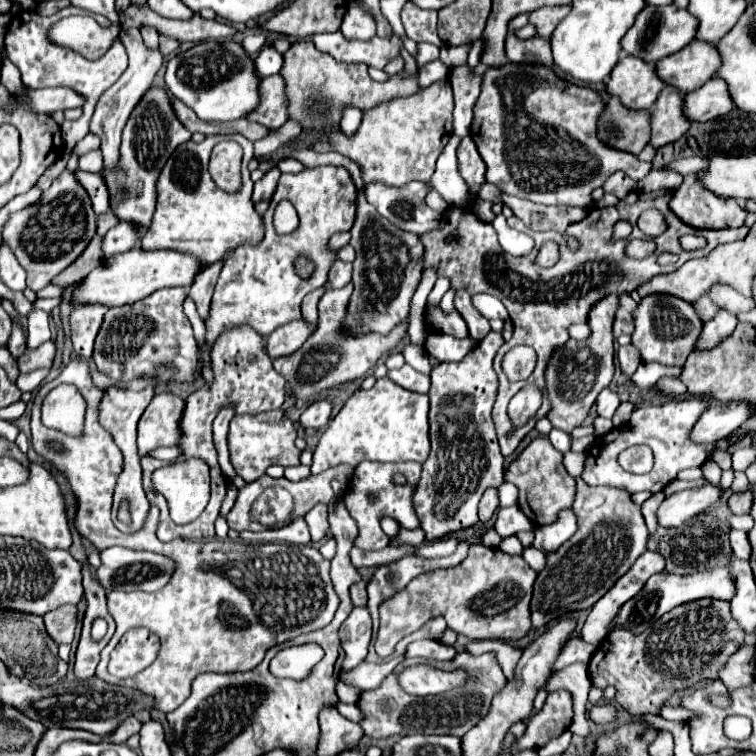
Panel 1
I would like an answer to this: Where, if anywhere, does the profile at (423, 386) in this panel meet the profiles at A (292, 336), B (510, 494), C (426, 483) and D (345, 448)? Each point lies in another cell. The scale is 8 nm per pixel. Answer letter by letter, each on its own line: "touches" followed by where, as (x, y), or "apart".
A: apart
B: apart
C: touches (430, 384)
D: touches (404, 387)

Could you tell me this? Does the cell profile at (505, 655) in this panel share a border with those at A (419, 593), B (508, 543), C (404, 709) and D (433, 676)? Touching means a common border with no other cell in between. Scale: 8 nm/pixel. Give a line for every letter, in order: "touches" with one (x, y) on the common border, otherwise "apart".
A: touches (489, 638)
B: apart
C: touches (496, 657)
D: apart

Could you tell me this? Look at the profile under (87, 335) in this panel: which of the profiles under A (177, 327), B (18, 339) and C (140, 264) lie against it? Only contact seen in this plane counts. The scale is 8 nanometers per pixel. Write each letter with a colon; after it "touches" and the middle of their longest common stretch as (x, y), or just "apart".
A: touches (97, 333)
B: apart
C: touches (92, 304)

